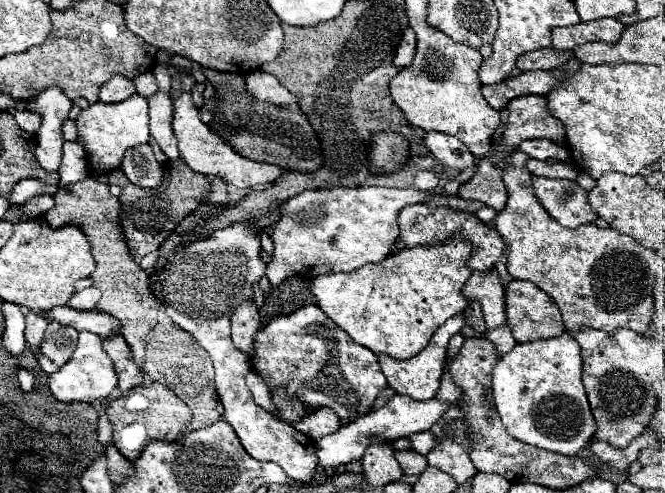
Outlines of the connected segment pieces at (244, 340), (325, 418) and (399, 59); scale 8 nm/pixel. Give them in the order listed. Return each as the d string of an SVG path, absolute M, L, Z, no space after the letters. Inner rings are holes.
M243 303L231 315L233 325L233 343L239 351L253 357L253 339L255 333L261 329L261 317L255 303Z
M321 407L321 409L313 409L313 413L309 417L305 417L301 423L295 425L297 431L305 433L311 439L321 439L333 431L337 431L341 427L339 423L339 415L333 409Z
M409 27L403 33L403 39L399 43L399 49L397 49L397 55L395 55L393 63L399 69L403 69L403 67L407 67L413 61L413 57L415 57L415 31Z

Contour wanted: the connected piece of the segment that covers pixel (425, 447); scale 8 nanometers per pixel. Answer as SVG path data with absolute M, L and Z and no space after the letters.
M415 433L415 435L409 437L409 439L411 439L413 451L417 451L417 453L421 453L421 455L427 455L427 453L435 447L435 439L433 439L431 433Z

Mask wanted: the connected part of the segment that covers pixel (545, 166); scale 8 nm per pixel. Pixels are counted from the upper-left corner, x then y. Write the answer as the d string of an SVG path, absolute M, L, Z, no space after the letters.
M529 159L526 167L534 176L577 179L577 169L569 163L547 163L547 161Z

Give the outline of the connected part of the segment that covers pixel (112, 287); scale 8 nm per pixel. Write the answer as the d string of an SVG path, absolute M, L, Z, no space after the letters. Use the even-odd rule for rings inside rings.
M93 177L61 187L53 199L55 199L55 207L43 215L45 221L51 223L53 229L63 227L63 225L77 225L87 235L91 243L91 255L97 263L89 279L91 279L91 285L101 291L101 301L97 303L97 309L119 319L121 337L127 341L133 353L135 365L143 367L145 365L145 337L157 323L159 301L149 291L149 275L133 261L125 245L125 237L117 219L119 199L109 193L107 185L97 183Z

